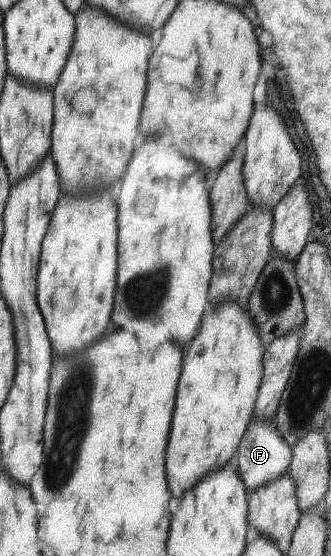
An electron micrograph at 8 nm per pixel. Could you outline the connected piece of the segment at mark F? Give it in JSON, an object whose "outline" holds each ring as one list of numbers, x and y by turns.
{"outline":[[251,416,242,437,240,438,237,450,235,451,233,466,239,475,247,495,259,487,278,479,287,473,287,467,291,460,291,449,283,442,277,433,276,426,272,422,261,422]]}

